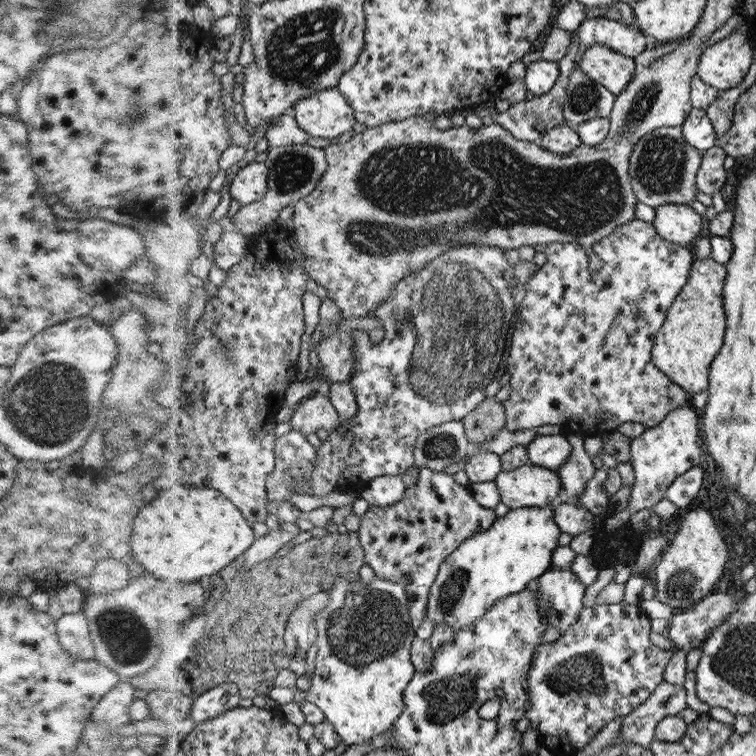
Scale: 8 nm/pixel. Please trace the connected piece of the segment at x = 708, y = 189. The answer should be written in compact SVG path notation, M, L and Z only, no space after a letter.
M715 144L712 148L702 152L702 164L696 176L696 188L711 197L719 192L727 181L726 170L724 170L724 159L727 154L722 148Z

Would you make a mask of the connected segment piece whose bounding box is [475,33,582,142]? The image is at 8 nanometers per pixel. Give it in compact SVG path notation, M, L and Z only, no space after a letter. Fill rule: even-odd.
M574 33L575 43L571 46L571 51L560 61L558 65L562 74L559 76L559 82L555 84L552 90L548 91L547 95L540 97L529 97L522 102L518 102L515 105L511 105L506 112L502 112L494 118L494 116L488 117L484 112L485 106L479 106L476 109L475 114L479 115L486 122L492 122L503 125L508 132L512 133L512 136L516 137L516 140L526 140L528 142L538 142L551 128L560 126L565 122L563 116L563 105L567 100L567 85L568 80L571 79L572 72L575 69L575 64L579 53L582 51L582 46L576 42L576 33Z

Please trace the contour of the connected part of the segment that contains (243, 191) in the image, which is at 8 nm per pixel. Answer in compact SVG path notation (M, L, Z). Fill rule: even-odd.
M254 161L243 164L236 170L230 192L241 206L245 206L264 200L270 184L270 168L267 163Z

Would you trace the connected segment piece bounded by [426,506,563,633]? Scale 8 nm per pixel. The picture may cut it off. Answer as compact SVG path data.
M551 506L540 508L540 507L526 507L510 509L510 511L503 518L497 518L495 524L487 532L478 534L474 538L466 540L464 543L458 546L458 549L451 555L448 556L444 563L440 567L439 575L436 578L435 584L432 584L431 595L428 597L426 618L432 621L435 625L439 622L445 622L449 624L453 630L458 633L463 628L474 624L479 618L486 615L491 608L502 600L504 597L517 594L518 592L524 591L526 587L529 587L533 582L542 576L552 566L552 552L556 550L556 546L560 542L560 538L563 537L563 530L559 528L555 520L555 510Z

